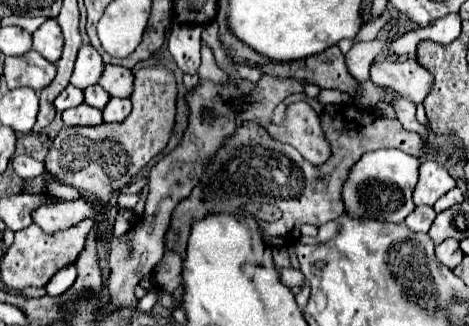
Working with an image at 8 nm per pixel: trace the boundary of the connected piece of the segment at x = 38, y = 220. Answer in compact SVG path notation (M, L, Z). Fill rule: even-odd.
M60 198L54 202L42 204L32 212L34 224L38 224L44 232L68 229L84 218L96 220L96 230L98 230L98 214L92 212L92 206L86 198L78 198L78 200Z

